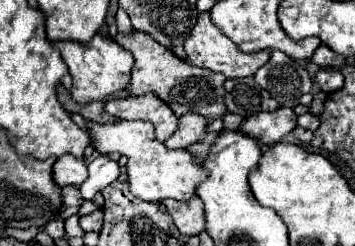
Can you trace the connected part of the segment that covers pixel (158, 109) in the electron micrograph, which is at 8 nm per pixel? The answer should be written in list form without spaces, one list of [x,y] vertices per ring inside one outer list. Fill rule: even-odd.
[[[153,94],[143,96],[129,96],[129,98],[117,98],[109,100],[105,104],[105,112],[115,118],[123,120],[147,120],[155,126],[157,140],[165,140],[173,134],[177,128],[177,116],[171,112],[171,108],[161,102]]]

